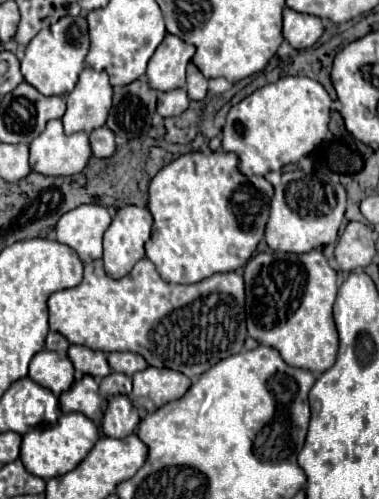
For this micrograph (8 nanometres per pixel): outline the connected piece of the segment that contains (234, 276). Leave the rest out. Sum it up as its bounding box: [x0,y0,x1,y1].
[49,258,247,378]

